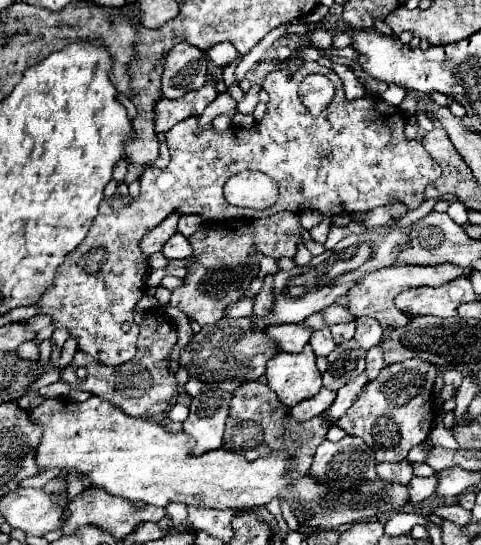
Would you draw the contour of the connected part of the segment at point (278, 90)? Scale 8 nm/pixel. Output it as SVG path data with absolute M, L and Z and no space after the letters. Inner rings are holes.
M320 68L320 74L328 76L336 88L334 100L328 108L322 110L320 116L314 116L300 100L298 86L306 78L304 70L278 70L270 72L262 84L262 88L270 94L270 102L266 104L266 114L260 122L256 122L250 130L244 128L228 128L218 134L212 128L202 136L196 136L194 130L198 126L198 118L186 118L172 126L166 132L166 144L170 150L170 164L164 170L147 166L140 177L140 196L136 200L128 198L104 198L100 204L100 212L94 218L94 224L86 236L86 240L66 256L64 264L58 268L58 282L52 284L36 302L38 314L46 314L52 318L54 328L68 328L70 336L78 342L78 350L90 354L102 366L120 366L134 358L136 354L136 338L138 324L134 322L136 304L146 292L146 274L148 274L148 258L140 250L140 240L158 226L170 212L180 214L200 214L204 220L236 220L236 218L266 218L280 210L304 212L306 208L318 210L324 216L336 214L354 214L368 212L372 208L390 204L392 200L400 200L408 204L410 210L418 208L424 200L424 188L440 178L440 168L434 160L430 160L428 152L422 148L418 140L408 140L404 136L404 114L386 104L382 98L362 96L354 102L344 100L344 88L338 74ZM324 152L330 152L330 160L324 158ZM244 170L258 170L270 176L278 184L278 202L264 210L230 206L224 200L224 184L230 176L236 176ZM130 322L130 332L122 332L120 324Z

